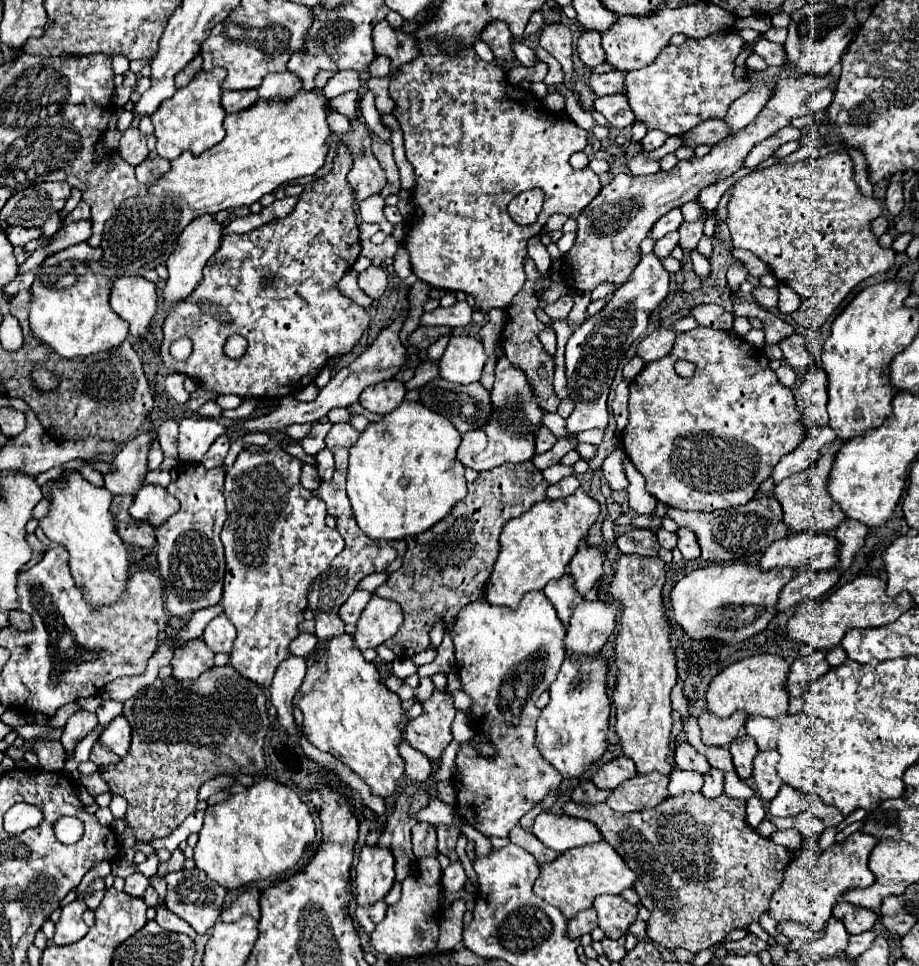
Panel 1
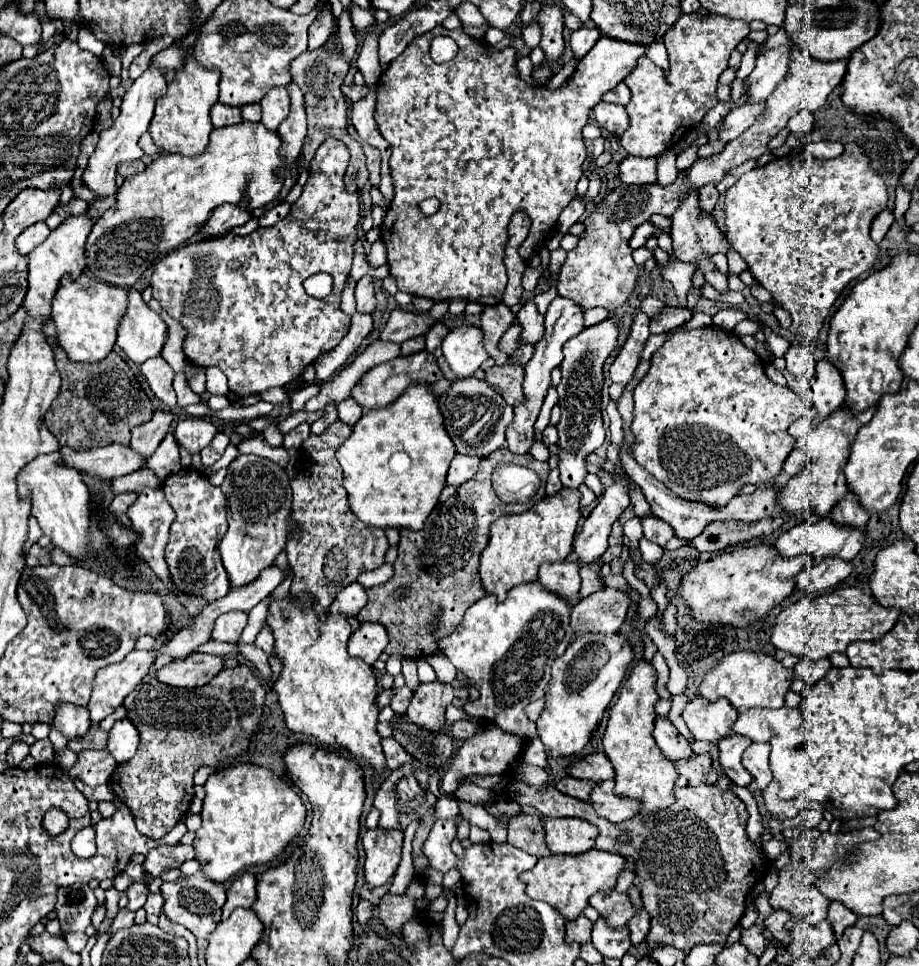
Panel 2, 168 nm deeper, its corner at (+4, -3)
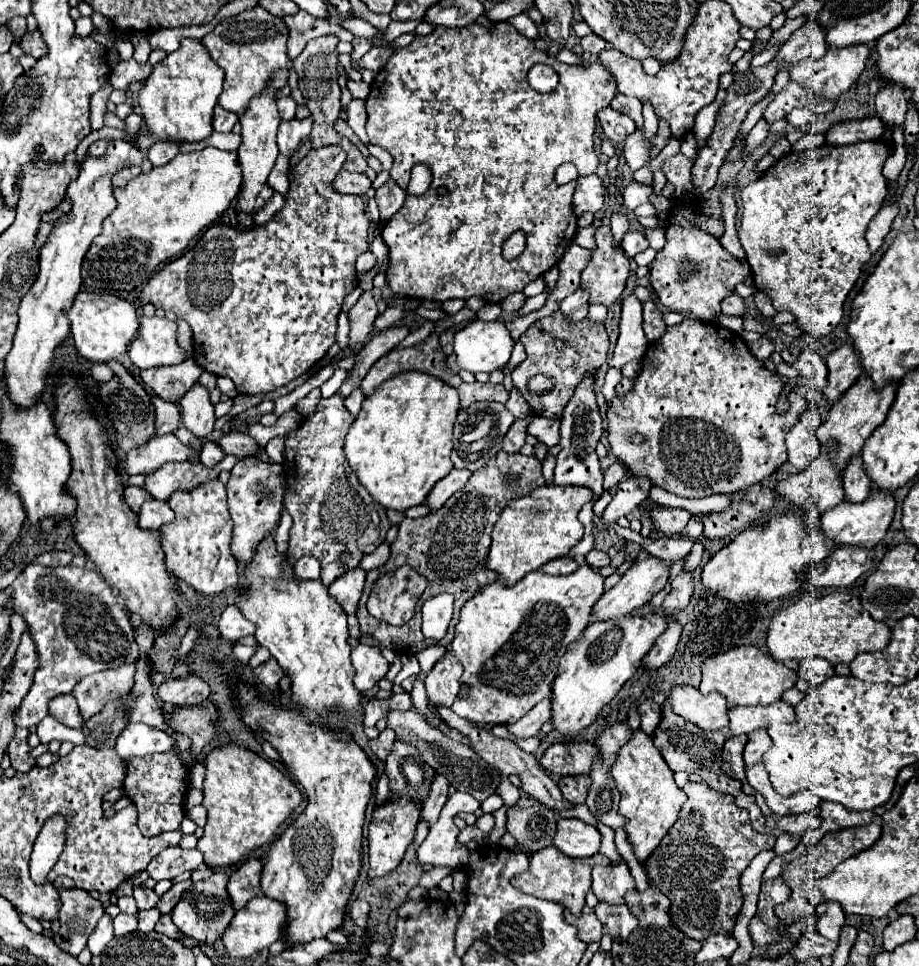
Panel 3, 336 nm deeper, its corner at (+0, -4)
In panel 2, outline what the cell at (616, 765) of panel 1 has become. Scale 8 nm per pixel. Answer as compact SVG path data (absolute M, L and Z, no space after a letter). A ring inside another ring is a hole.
M594 752L590 756L580 758L578 762L570 764L566 768L566 772L572 778L590 778L594 782L614 778L614 768L612 768L610 760L606 760L606 754L604 752Z

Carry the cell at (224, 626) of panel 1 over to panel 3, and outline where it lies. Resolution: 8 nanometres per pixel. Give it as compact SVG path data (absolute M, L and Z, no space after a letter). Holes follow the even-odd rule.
M228 605L224 609L220 621L218 621L218 629L220 629L224 639L238 641L238 639L242 639L246 635L254 635L256 625L250 619L246 619L236 605Z

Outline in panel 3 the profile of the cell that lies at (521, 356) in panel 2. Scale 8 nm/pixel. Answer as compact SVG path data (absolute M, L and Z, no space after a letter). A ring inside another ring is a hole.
M556 311L550 317L538 319L522 337L522 345L526 347L526 359L512 371L512 381L514 387L520 389L524 399L534 407L536 413L542 413L546 417L560 417L564 405L572 397L572 389L580 383L580 377L592 369L598 371L598 367L606 361L606 351L608 351L608 333L604 329L604 323L592 323L590 319L584 319L582 323L570 323L560 311ZM560 337L564 339L566 347L558 351L552 341ZM534 375L544 375L554 381L552 391L546 393L532 393L528 391L528 381Z

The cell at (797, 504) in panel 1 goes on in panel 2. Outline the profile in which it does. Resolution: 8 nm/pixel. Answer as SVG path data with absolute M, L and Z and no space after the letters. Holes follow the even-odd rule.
M838 408L834 412L834 416L824 418L818 426L814 426L808 432L806 444L808 444L812 462L804 472L794 476L780 494L780 504L790 516L792 514L800 516L806 508L814 508L816 516L826 516L834 508L834 504L842 496L846 496L848 486L844 480L844 464L850 456L850 446L858 434L858 430L872 420L874 412L876 412L876 408L868 408L868 412L860 412L860 416L848 416L848 412L844 412L844 408Z

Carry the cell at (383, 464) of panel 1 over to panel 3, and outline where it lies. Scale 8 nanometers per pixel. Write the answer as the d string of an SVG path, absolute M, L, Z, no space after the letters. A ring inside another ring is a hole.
M416 371L398 373L390 377L378 387L378 391L374 391L364 399L358 417L346 435L344 455L350 467L354 469L360 485L368 489L374 501L384 505L384 509L402 513L426 501L432 487L442 477L446 477L454 467L450 461L450 453L452 453L452 427L458 409L460 403L454 387L446 385L444 381L432 375Z

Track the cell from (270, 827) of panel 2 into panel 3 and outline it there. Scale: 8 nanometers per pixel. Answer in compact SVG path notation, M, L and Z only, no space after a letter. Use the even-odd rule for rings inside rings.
M222 745L206 757L204 801L208 821L196 845L204 853L204 863L212 869L224 869L240 863L250 851L266 845L282 827L282 823L302 803L300 789L284 777L264 757L238 747Z

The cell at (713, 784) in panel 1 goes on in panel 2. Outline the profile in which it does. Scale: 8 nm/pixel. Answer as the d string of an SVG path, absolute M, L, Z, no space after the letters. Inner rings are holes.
M692 754L688 760L676 760L674 766L680 776L686 776L688 782L696 786L702 784L702 776L710 770L712 758L708 754Z

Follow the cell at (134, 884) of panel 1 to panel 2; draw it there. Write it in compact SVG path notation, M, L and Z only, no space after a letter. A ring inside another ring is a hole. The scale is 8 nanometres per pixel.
M134 882L126 892L128 892L128 900L130 900L128 902L128 908L134 910L134 912L146 904L146 896L150 894L150 890L148 890L148 886L144 882L142 884Z

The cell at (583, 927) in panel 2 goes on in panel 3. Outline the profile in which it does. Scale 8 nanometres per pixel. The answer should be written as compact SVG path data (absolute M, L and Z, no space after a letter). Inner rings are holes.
M586 907L582 911L582 917L572 917L570 915L570 923L578 929L578 937L584 943L596 943L602 939L602 925L598 921L598 917L594 915L594 909Z

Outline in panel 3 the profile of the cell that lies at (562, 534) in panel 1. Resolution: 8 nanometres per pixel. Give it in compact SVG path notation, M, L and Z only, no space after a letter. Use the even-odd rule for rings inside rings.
M546 485L526 497L508 501L492 531L492 547L486 569L498 573L506 585L512 587L524 575L540 569L544 563L568 555L568 551L582 539L584 525L578 521L578 511L588 501L592 501L590 489L556 485Z

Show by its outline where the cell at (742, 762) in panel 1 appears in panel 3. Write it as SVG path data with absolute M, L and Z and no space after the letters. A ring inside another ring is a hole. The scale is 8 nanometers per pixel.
M740 735L740 737L730 737L724 743L724 749L722 749L722 771L728 777L738 779L742 783L742 791L746 795L754 795L754 789L746 781L746 767L744 767L744 761L742 761L742 751L744 751L746 739L748 737Z

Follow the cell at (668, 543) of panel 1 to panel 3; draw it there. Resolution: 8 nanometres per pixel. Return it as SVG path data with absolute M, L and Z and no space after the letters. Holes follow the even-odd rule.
M648 499L640 505L640 513L652 521L652 525L654 525L652 531L656 531L664 537L680 535L680 531L686 527L686 523L690 519L690 513L686 509L664 507L664 505L654 503L652 499Z

